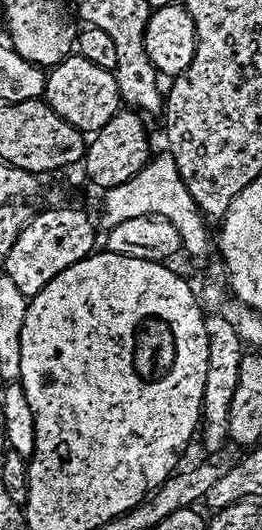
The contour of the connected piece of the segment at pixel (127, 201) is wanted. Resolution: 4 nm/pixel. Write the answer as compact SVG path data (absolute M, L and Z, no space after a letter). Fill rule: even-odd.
M167 151L161 153L162 155L157 158L156 156L151 158L148 164L141 168L130 180L127 180L126 183L120 183L114 188L105 190L103 194L104 205L102 207L102 223L104 226L102 223L101 226L109 229L129 218L164 217L178 228L183 250L192 255L200 255L208 247L206 219L200 212L193 196L190 195L171 153Z

